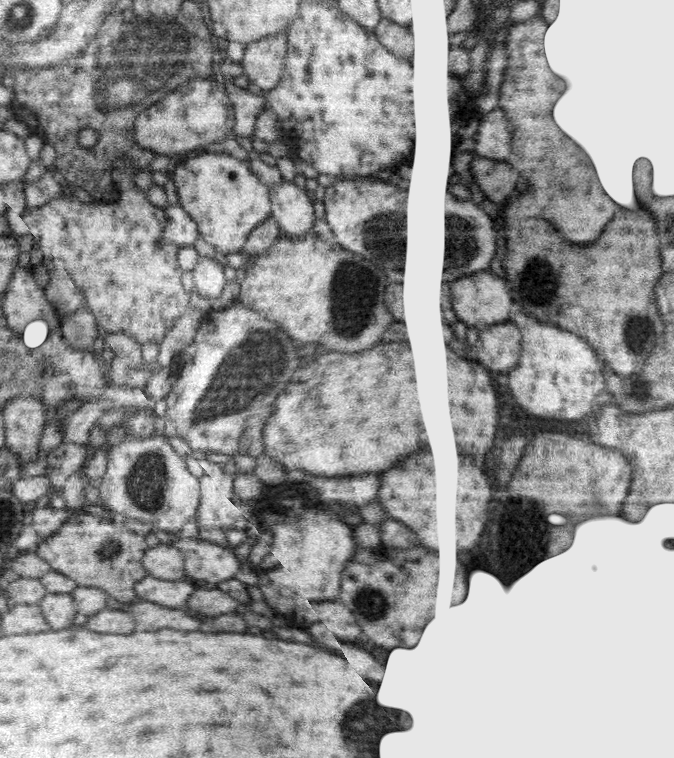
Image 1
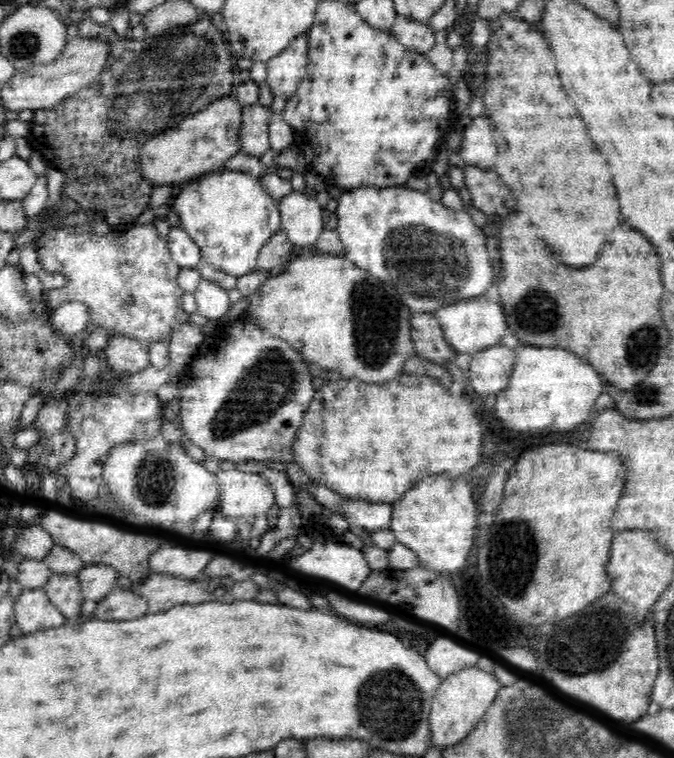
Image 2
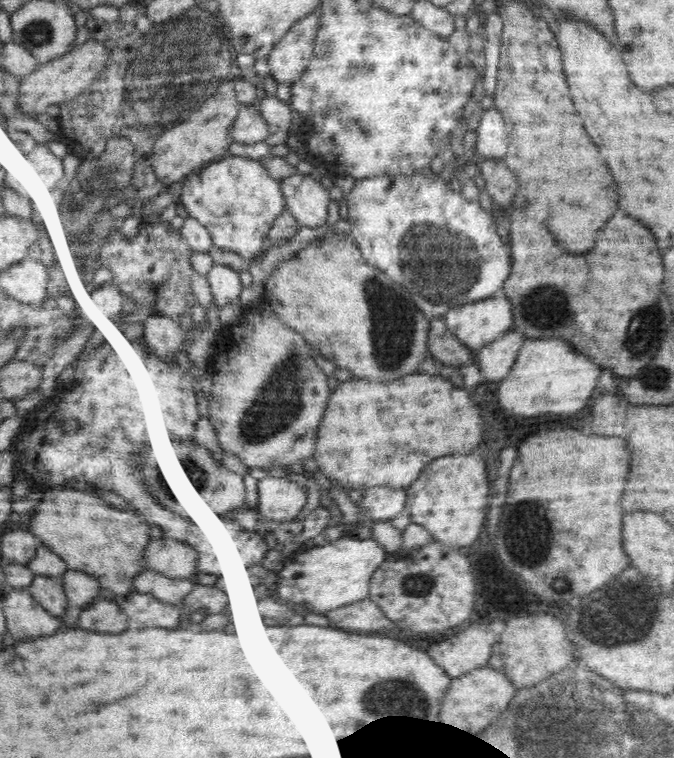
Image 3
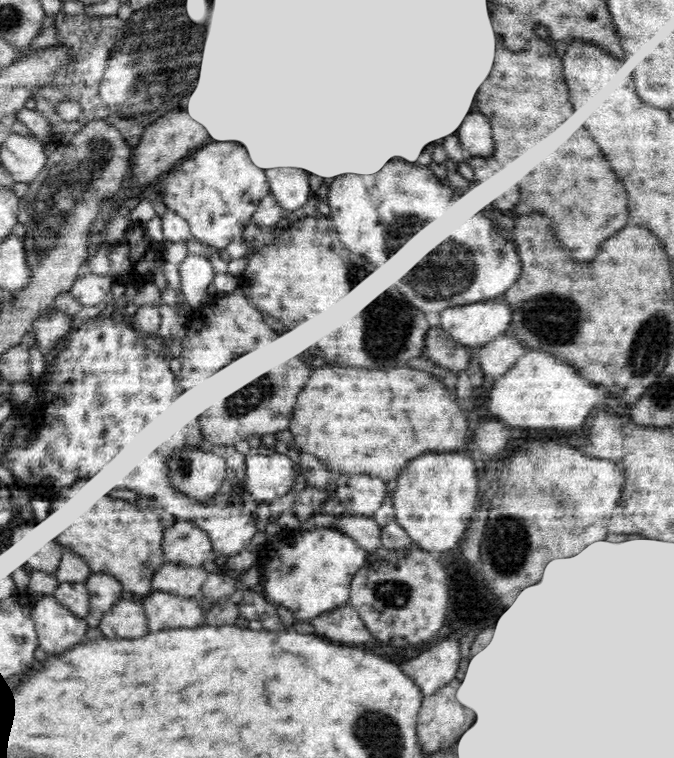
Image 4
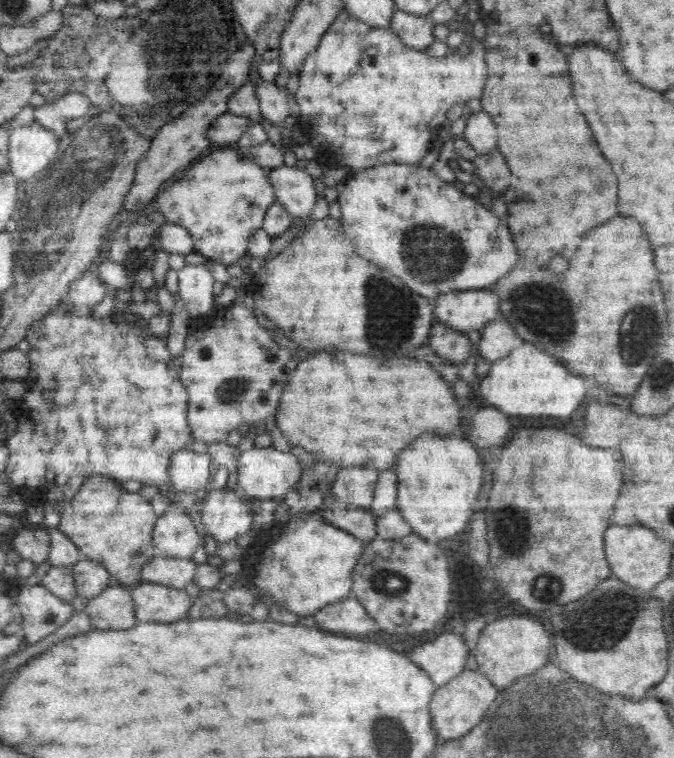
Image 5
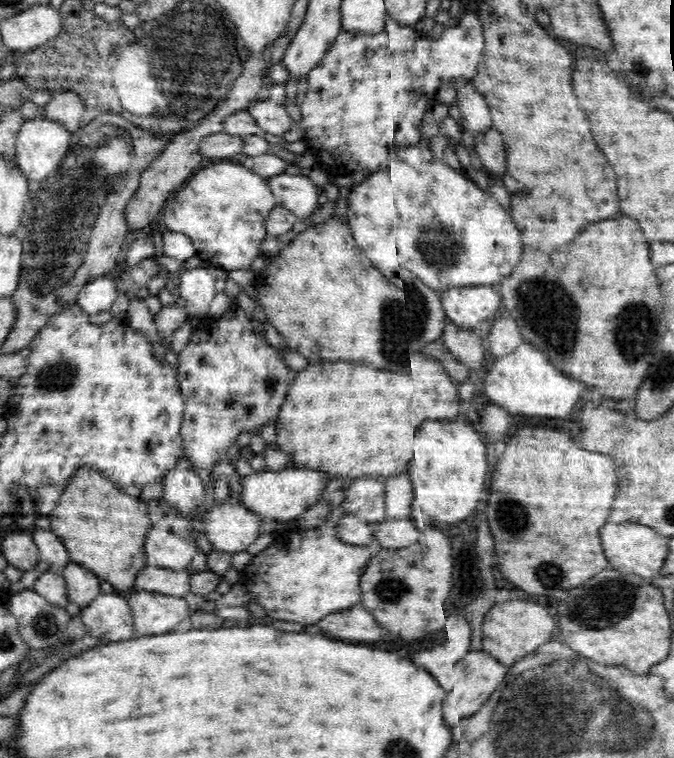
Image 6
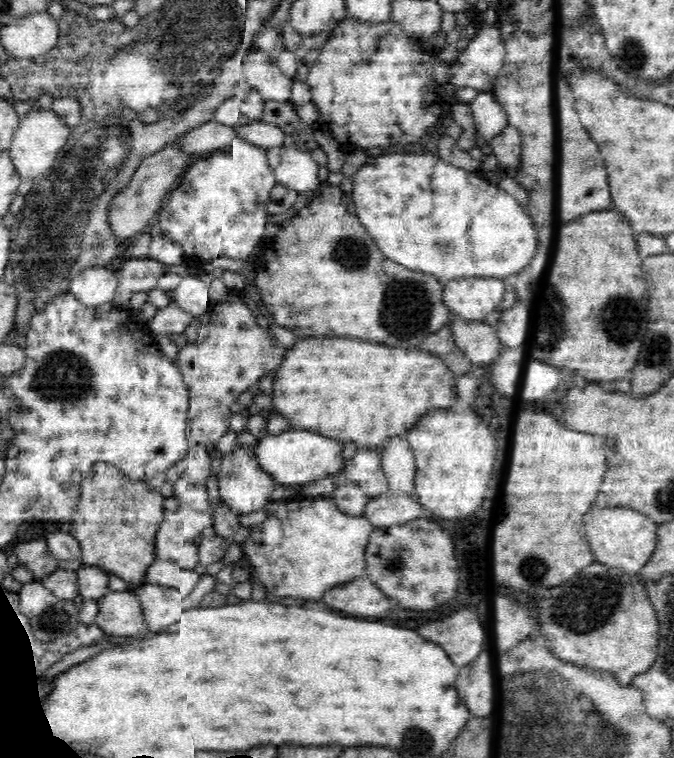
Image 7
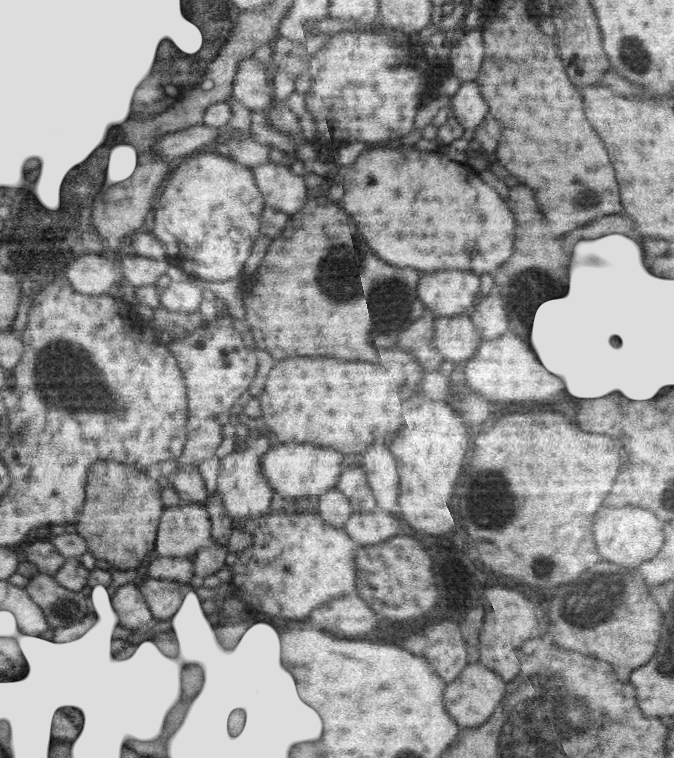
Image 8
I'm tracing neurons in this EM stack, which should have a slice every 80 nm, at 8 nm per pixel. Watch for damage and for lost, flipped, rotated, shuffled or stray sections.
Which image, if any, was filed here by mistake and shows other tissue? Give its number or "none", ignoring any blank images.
none

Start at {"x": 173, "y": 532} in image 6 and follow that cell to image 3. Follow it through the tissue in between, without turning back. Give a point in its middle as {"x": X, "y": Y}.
{"x": 174, "y": 557}

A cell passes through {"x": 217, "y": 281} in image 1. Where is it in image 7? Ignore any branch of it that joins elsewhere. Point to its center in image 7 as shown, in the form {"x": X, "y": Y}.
{"x": 191, "y": 295}

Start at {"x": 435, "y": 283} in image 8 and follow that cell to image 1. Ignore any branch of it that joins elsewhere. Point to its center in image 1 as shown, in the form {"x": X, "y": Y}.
{"x": 484, "y": 298}

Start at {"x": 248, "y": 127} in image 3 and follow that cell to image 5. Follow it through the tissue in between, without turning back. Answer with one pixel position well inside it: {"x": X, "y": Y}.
{"x": 226, "y": 131}

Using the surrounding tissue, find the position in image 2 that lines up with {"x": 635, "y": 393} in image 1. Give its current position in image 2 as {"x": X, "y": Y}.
{"x": 635, "y": 401}

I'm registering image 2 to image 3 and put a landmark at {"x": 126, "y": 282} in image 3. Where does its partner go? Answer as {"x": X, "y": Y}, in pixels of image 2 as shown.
{"x": 97, "y": 290}

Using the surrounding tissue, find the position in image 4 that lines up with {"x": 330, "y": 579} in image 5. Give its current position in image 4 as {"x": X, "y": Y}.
{"x": 332, "y": 582}

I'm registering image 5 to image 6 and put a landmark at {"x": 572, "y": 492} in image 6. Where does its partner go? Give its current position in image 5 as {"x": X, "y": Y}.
{"x": 573, "y": 490}

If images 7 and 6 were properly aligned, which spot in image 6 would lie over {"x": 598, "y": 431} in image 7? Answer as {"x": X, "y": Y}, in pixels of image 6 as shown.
{"x": 609, "y": 450}

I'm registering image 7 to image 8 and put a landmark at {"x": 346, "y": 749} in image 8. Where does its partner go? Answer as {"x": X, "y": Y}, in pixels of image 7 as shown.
{"x": 356, "y": 725}

